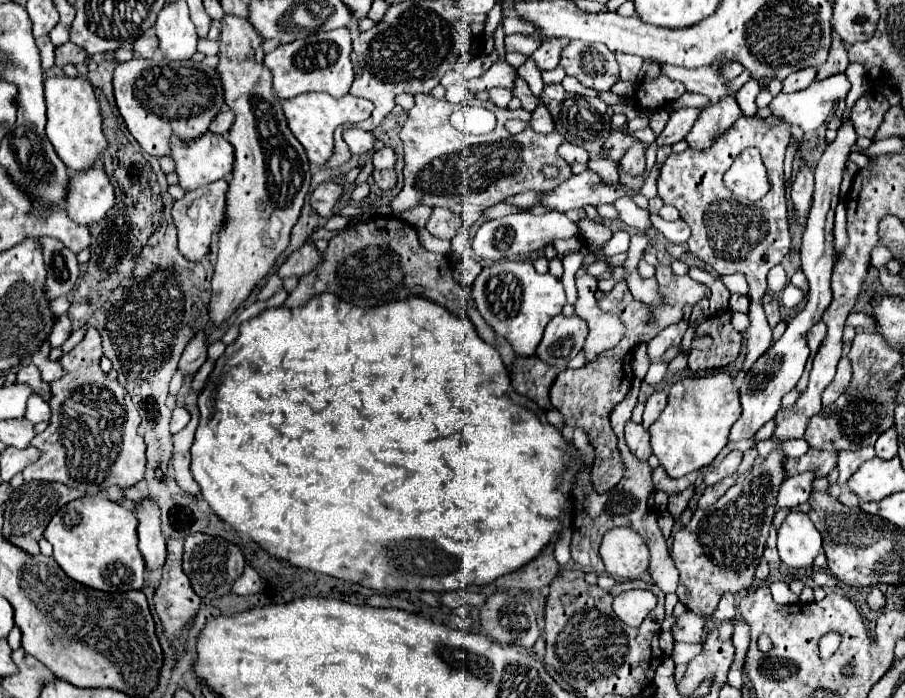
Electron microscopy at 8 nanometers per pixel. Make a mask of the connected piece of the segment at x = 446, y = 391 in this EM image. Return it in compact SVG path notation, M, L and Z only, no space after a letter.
M320 293L302 307L264 309L256 317L240 323L238 339L218 357L206 387L198 395L198 409L200 425L192 445L192 475L202 489L200 497L234 531L250 535L260 547L298 569L332 575L374 591L458 591L468 585L488 585L520 569L530 563L562 527L571 527L571 513L561 511L558 514L558 507L552 501L552 489L556 487L558 473L564 469L562 451L558 447L572 443L562 439L560 431L546 421L536 403L512 389L509 372L498 351L478 337L468 317L462 321L442 305L434 305L424 297L408 297L406 301L362 309L342 301L334 293Z

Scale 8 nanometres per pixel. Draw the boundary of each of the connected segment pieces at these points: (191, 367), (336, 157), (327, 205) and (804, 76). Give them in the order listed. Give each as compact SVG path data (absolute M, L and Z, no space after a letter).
M198 331L194 339L190 339L190 343L186 345L182 359L178 363L178 369L184 371L186 375L194 375L208 357L206 349L208 349L208 335L204 331Z
M342 125L337 127L334 132L334 153L332 153L332 157L328 159L328 163L326 163L330 169L338 169L340 165L344 165L344 163L350 159L350 149L348 149L341 137L344 130L345 125Z
M330 181L330 183L322 183L320 187L314 189L314 193L310 195L310 203L318 211L318 215L322 215L324 219L330 219L334 215L334 207L342 195L344 195L344 187Z
M800 69L800 71L796 71L796 73L792 73L784 79L782 91L784 93L794 93L794 91L806 89L814 79L816 79L816 69Z

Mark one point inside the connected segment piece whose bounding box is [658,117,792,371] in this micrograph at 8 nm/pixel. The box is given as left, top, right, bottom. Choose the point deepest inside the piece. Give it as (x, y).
(728, 234)

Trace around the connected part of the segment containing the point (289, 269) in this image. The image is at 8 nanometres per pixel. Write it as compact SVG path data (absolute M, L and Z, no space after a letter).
M306 241L300 249L292 251L292 253L288 255L288 259L280 265L280 269L278 269L278 277L282 277L282 279L292 277L292 275L302 277L302 275L310 273L320 261L322 261L322 253L316 251L314 243Z

